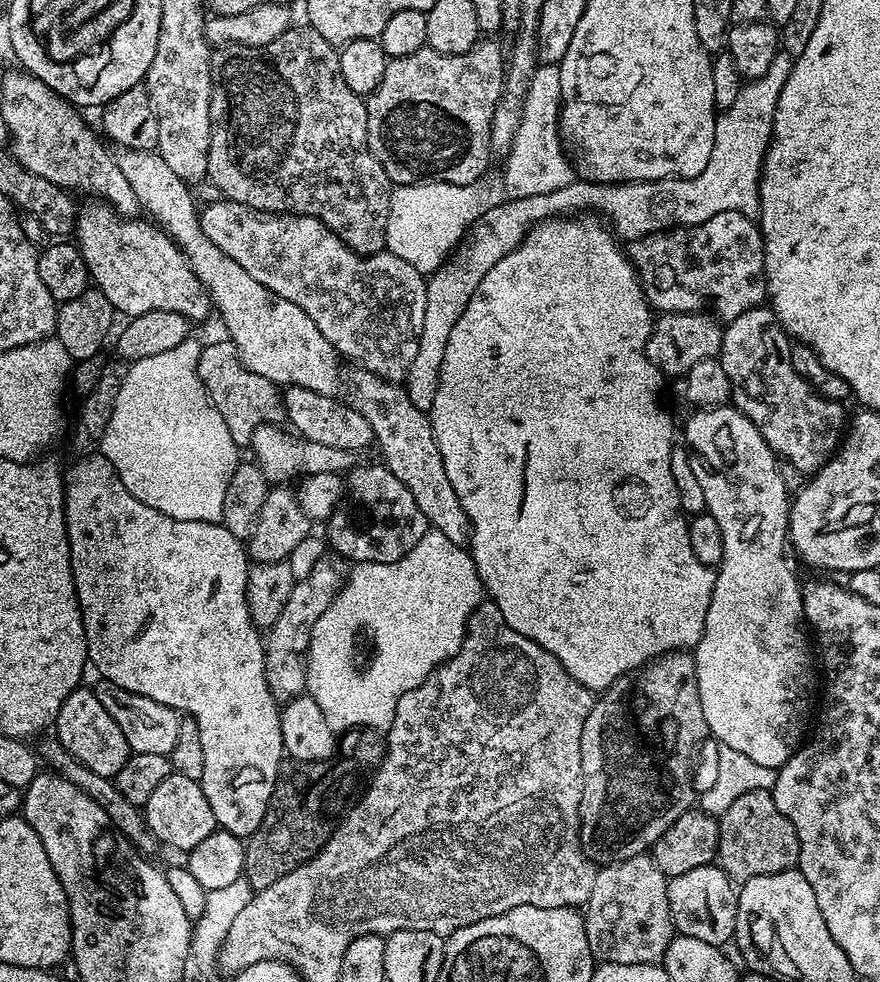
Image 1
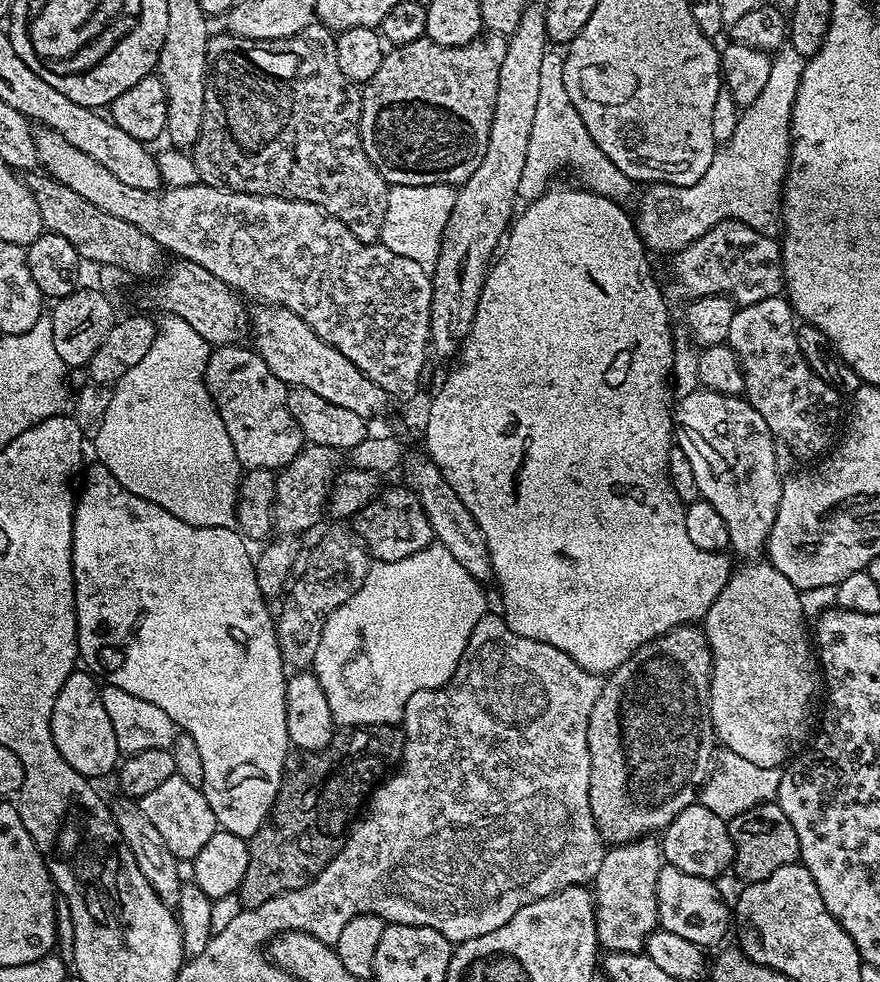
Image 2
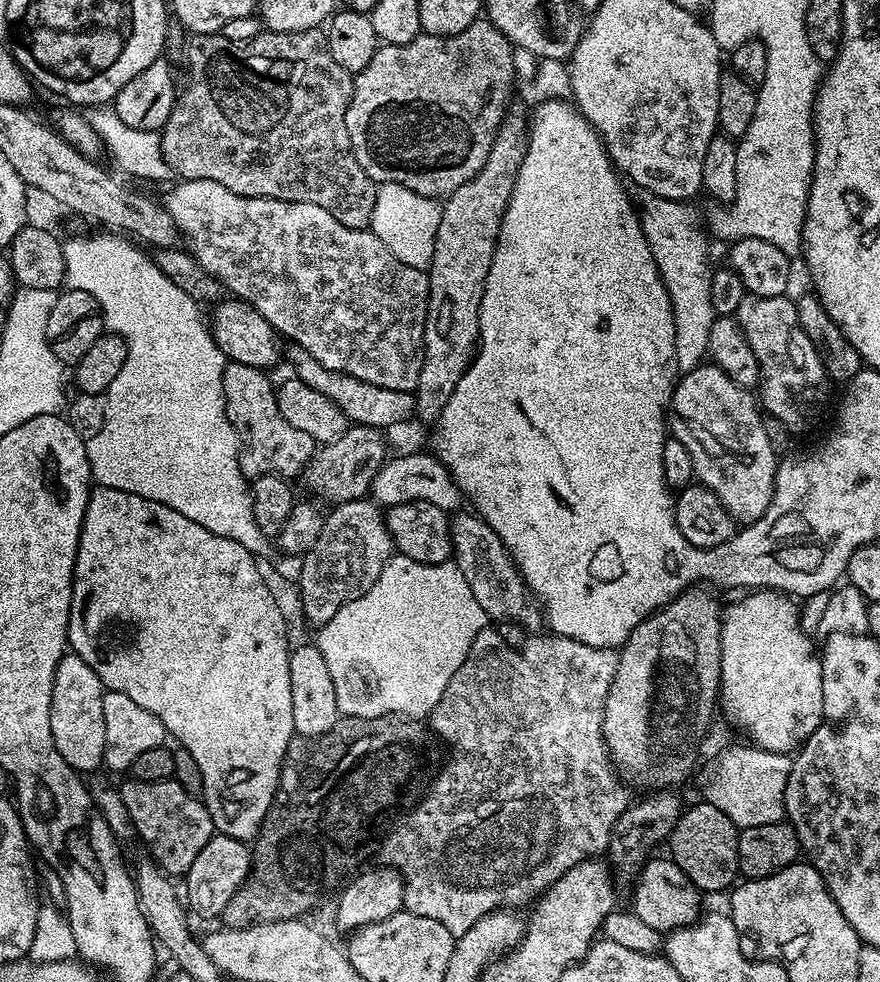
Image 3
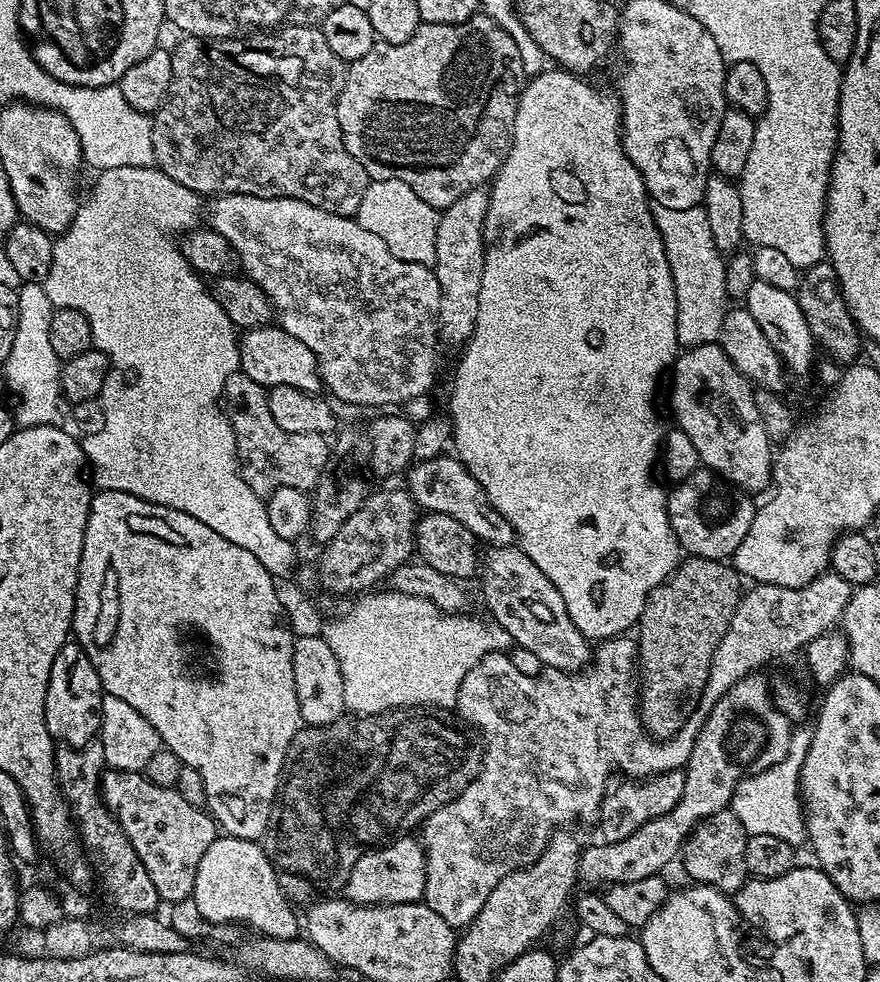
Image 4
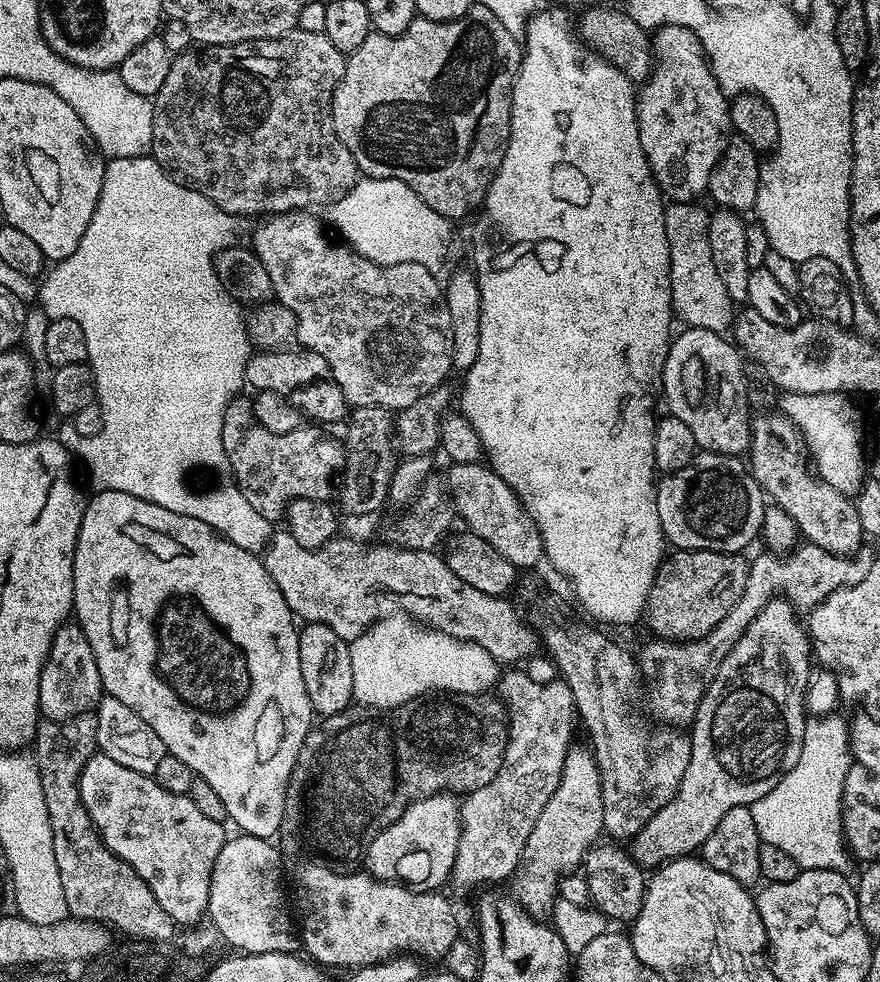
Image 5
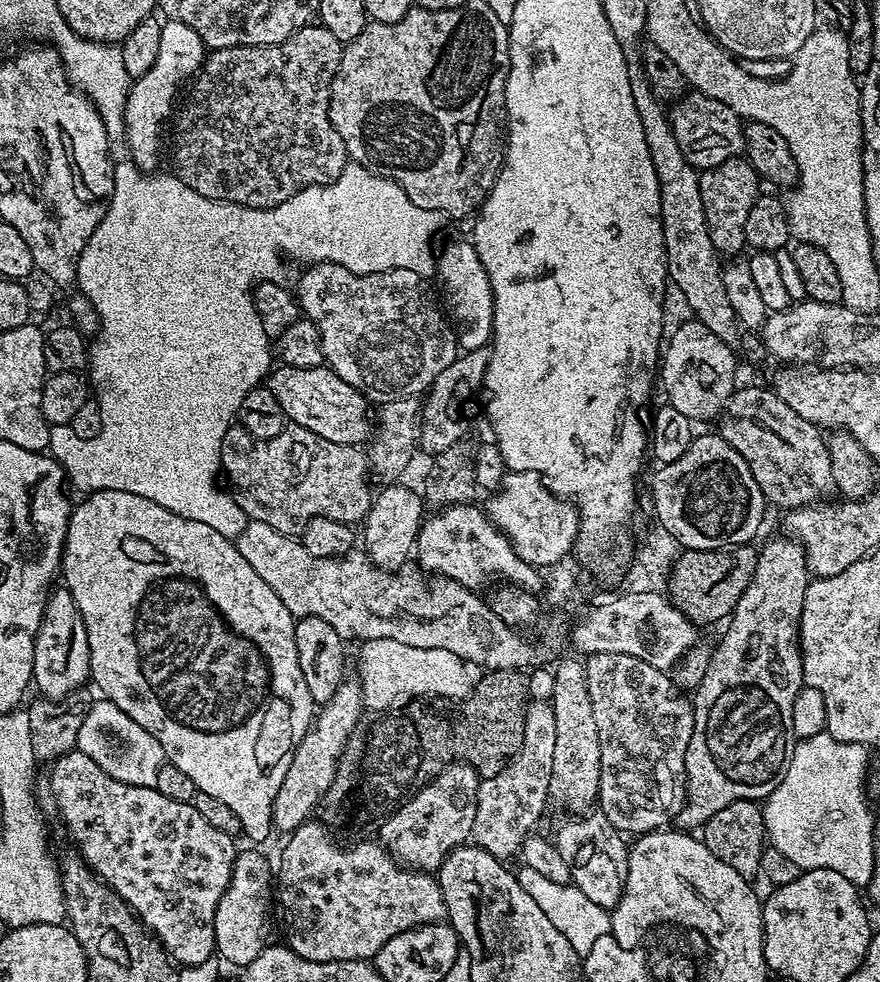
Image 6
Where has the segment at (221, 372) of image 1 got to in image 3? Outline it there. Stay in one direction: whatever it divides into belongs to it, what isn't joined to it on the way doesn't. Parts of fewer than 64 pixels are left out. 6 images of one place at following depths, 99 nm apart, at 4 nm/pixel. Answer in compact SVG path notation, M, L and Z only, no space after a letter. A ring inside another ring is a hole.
M231 362L224 365L224 377L222 378L222 390L224 391L224 409L228 415L228 421L234 426L237 436L240 437L240 468L241 474L247 478L258 476L282 476L293 478L305 471L312 462L312 455L317 450L316 441L310 438L310 434L298 430L295 426L290 426L286 418L278 410L276 401L276 388L274 380L268 377L269 373L263 368L254 366L242 366Z

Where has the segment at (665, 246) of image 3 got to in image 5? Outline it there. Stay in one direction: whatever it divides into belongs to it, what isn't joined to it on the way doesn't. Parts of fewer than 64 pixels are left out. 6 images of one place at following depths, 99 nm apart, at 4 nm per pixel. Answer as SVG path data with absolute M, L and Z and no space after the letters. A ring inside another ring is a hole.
M688 202L671 203L664 211L668 244L671 246L671 298L673 315L687 327L714 330L715 332L727 333L735 321L736 308L732 303L722 278L718 276L718 270L714 267L714 260L710 255L708 242L708 214L707 211L696 207L698 205Z

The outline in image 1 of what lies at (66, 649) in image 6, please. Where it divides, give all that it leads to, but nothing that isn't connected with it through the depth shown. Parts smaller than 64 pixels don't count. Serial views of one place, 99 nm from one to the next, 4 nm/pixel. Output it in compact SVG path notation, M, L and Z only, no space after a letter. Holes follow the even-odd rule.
M81 686L75 688L70 695L62 702L54 721L55 739L58 739L66 746L72 757L94 770L94 774L102 774L109 778L115 778L118 770L126 766L130 755L130 749L126 740L126 734L110 718L106 706L98 702L95 691L91 687Z

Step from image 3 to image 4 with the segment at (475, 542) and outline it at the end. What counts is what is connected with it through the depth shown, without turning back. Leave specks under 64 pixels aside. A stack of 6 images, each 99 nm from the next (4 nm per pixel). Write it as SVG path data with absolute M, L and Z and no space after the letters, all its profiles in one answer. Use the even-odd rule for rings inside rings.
M492 546L483 553L482 567L478 572L480 592L484 595L484 604L493 616L495 627L506 630L509 641L520 648L525 648L536 660L541 660L544 668L557 668L560 672L573 674L588 667L594 656L593 645L576 629L570 616L566 614L566 602L562 602L562 594L558 594L558 586L526 558L519 546Z

